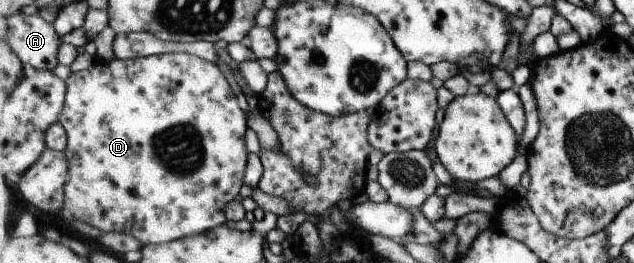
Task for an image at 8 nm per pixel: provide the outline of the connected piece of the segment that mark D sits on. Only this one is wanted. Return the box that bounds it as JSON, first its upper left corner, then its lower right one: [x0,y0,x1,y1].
[59,52,248,245]

